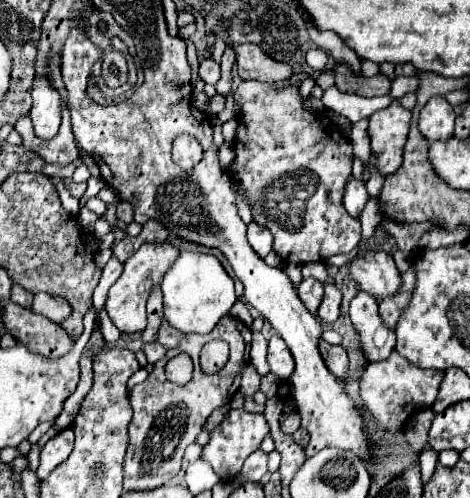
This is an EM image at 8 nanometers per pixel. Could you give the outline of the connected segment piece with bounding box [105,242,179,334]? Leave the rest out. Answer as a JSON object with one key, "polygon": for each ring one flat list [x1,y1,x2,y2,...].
{"polygon":[[165,242,165,244,143,244,139,248,139,252,135,252,125,262,125,270,123,270,121,278,109,288,109,294,107,294,107,300,105,300,105,310,111,318,111,322,123,334,135,334,135,332,145,330,145,324,147,324,145,304,147,304,147,298,149,298,151,286,161,282,163,274,169,270,169,266,175,262,177,256,179,256,179,250,175,246,171,246,169,242]]}

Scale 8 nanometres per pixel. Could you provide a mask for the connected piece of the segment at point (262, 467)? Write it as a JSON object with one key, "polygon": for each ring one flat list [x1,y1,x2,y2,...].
{"polygon":[[255,450,245,460,245,466,239,474,239,480,241,482,259,482,265,472,267,472,267,454,263,450]]}

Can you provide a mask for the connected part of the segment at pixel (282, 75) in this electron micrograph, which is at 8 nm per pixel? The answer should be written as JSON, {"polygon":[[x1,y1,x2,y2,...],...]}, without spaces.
{"polygon":[[229,44,235,50,237,72,241,80,261,80,261,82,279,82,291,76,291,68,281,62,273,62,257,44]]}

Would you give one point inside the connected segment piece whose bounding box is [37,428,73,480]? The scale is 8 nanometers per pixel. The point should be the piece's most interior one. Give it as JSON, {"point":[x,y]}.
{"point":[57,450]}

